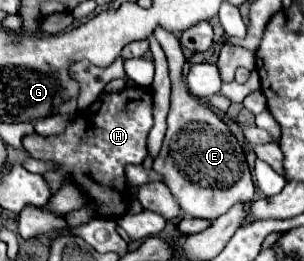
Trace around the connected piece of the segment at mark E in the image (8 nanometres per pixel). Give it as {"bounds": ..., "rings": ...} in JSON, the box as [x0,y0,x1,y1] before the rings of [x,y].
{"bounds":[154,29,254,221],"rings":[[[156,29],[154,37],[166,53],[172,81],[172,99],[166,119],[168,129],[162,149],[154,159],[154,171],[164,177],[164,183],[178,201],[182,213],[196,219],[214,221],[236,203],[248,205],[252,201],[254,183],[250,177],[250,169],[246,165],[242,147],[222,123],[222,119],[210,107],[204,107],[196,97],[188,93],[186,83],[182,79],[186,57],[176,35],[164,29]]]}

